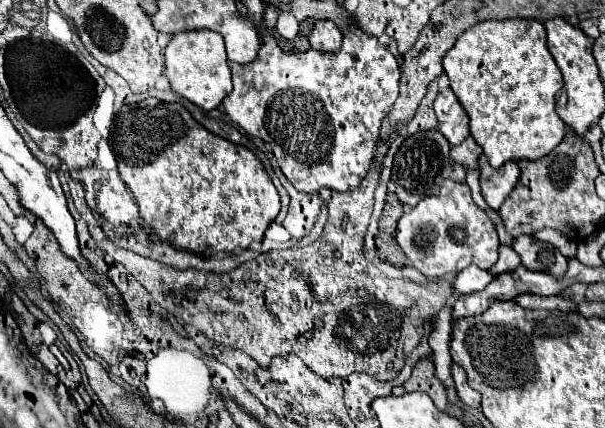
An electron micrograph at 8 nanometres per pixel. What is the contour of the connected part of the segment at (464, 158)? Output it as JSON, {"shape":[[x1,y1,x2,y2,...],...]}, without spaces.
{"shape":[[467,137,457,147,451,147,451,159,457,161,457,163,461,163,467,169,477,169,479,167,479,155,481,153,483,153,481,147,471,137]]}

